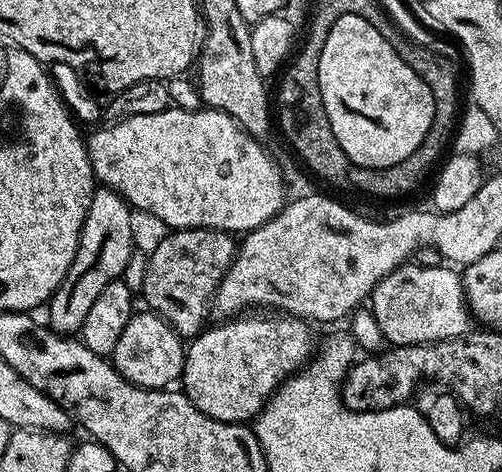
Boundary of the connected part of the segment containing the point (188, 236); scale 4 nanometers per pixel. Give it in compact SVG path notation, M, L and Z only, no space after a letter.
M182 228L167 234L165 240L157 242L144 268L145 305L182 338L195 338L206 327L204 319L209 319L212 298L236 256L238 244L217 228Z

